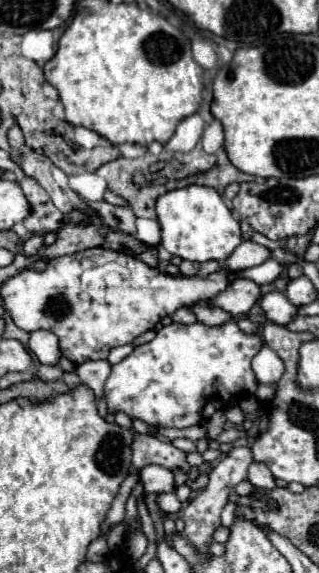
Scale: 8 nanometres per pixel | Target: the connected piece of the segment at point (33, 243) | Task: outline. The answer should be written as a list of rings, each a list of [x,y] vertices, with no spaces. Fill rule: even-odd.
[[[32,235],[30,239],[26,239],[22,253],[24,253],[24,255],[32,255],[32,253],[36,253],[42,245],[44,245],[44,237],[42,237],[42,235]]]

